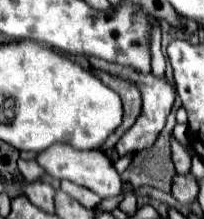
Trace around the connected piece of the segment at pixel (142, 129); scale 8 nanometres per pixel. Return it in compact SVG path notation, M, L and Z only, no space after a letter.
M87 57L87 59L91 63L91 67L123 77L131 81L131 83L135 83L137 87L141 87L141 93L143 93L143 113L135 121L135 125L129 131L125 131L125 135L119 139L119 143L117 143L119 157L135 155L135 153L139 153L143 149L149 149L157 141L157 137L159 137L161 129L165 127L165 121L167 121L167 117L169 117L169 113L173 109L173 103L175 103L175 85L167 77L155 77L153 73L141 73L141 71L129 67L129 65L122 66L119 63L109 63L109 61L103 61L103 59L97 59L97 57Z

